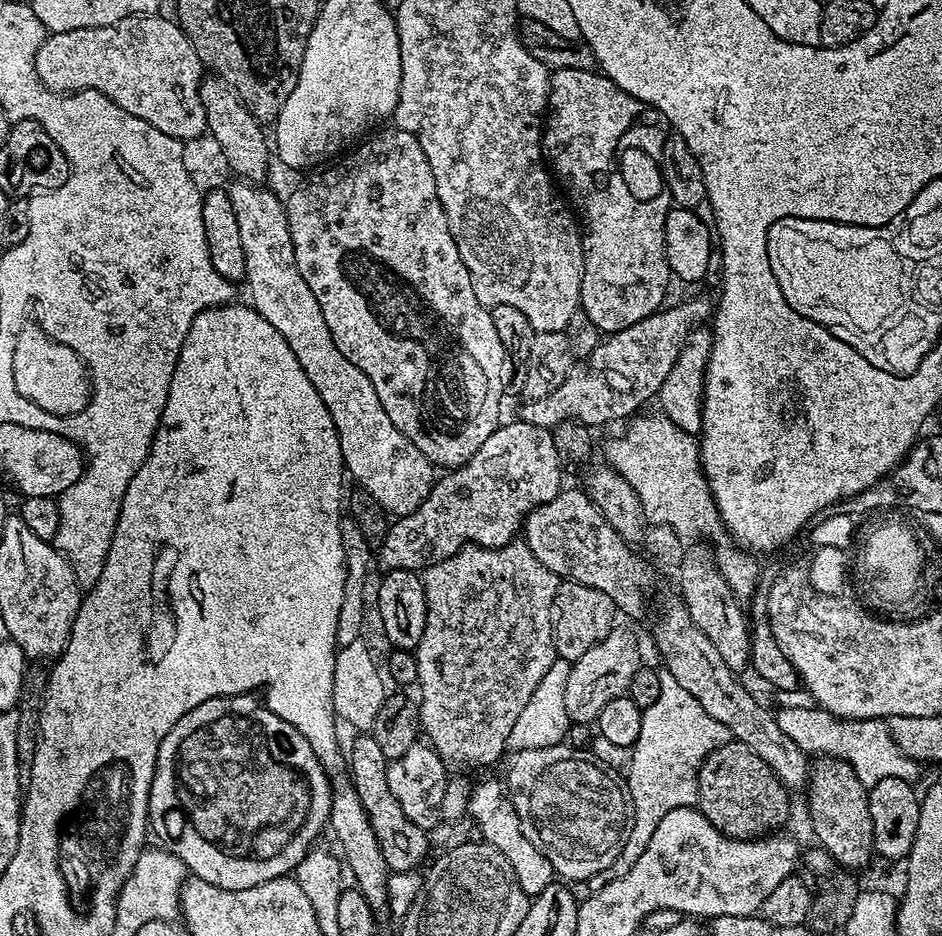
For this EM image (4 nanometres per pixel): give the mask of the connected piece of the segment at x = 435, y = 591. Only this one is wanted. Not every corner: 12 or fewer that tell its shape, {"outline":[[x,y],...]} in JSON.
{"outline":[[517,538],[423,569],[420,726],[505,755],[556,659],[558,578]]}

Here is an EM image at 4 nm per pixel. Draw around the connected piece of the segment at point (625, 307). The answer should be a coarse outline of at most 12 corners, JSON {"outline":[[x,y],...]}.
{"outline":[[599,71],[548,81],[542,152],[582,221],[580,308],[665,307],[657,108]]}

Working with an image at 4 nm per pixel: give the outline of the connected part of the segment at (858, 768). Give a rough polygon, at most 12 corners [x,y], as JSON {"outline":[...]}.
{"outline":[[784,708],[780,727],[803,752],[837,756],[864,788],[916,782],[921,761],[884,720]]}

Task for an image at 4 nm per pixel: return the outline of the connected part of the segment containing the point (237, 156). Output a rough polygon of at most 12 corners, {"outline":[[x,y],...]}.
{"outline":[[201,79],[207,135],[231,175],[263,181],[270,140],[238,94]]}

